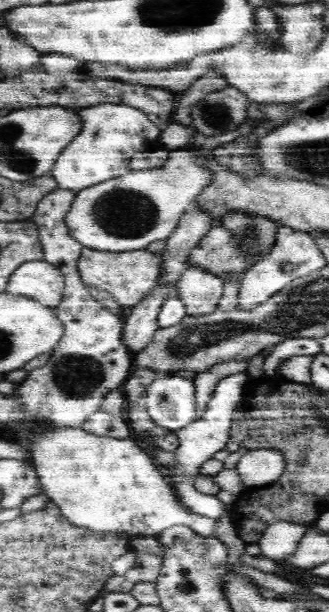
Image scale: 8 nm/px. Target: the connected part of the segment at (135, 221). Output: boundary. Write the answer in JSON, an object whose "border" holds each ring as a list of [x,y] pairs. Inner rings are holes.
{"border":[[[186,149],[170,151],[164,167],[128,170],[118,177],[81,189],[66,215],[70,236],[82,247],[103,252],[131,252],[173,236],[185,214],[211,182],[211,172],[195,163]]]}

